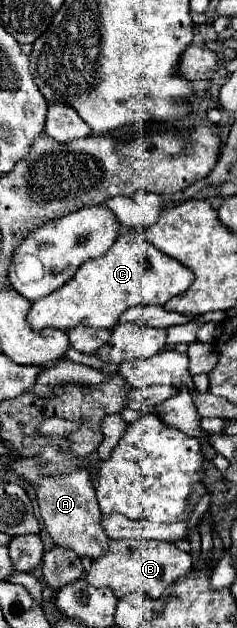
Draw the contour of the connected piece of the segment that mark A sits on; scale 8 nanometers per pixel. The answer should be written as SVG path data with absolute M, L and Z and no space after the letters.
M83 464L77 472L69 472L65 476L41 478L37 486L37 504L47 532L57 546L71 548L77 556L89 556L91 560L99 558L107 550L109 538L99 524L101 510L91 484L91 464Z

